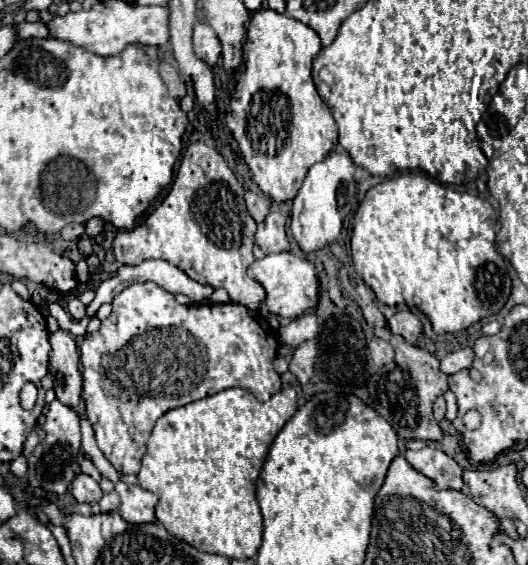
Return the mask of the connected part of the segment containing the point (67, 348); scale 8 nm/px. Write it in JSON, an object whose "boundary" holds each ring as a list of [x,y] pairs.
{"boundary":[[[56,331],[50,335],[50,345],[50,373],[54,375],[56,397],[60,403],[76,409],[82,395],[82,375],[78,369],[80,353],[76,343],[66,331]]]}

